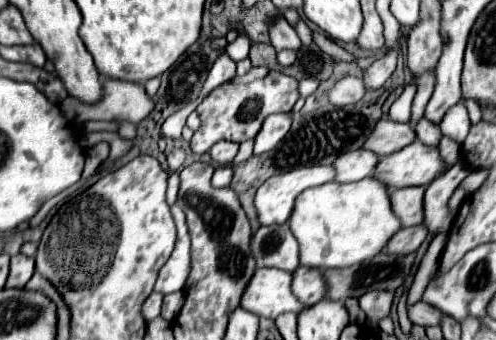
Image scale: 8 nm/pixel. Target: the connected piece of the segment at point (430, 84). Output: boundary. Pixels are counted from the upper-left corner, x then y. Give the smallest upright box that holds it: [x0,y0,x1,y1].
[411,72,435,126]

